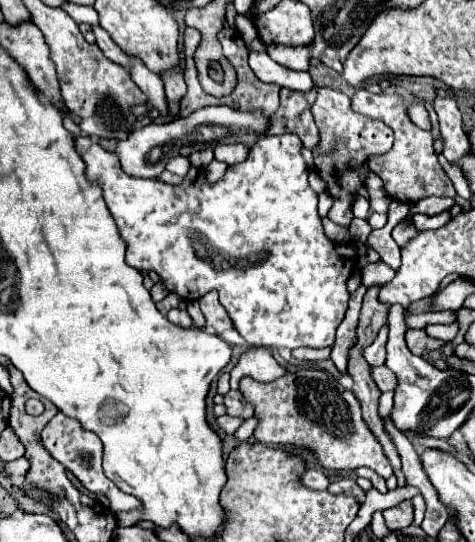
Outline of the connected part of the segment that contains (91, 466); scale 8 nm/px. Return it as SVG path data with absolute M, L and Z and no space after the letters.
M58 411L56 417L44 427L44 431L42 431L40 437L42 437L44 447L50 451L50 455L56 461L60 461L88 491L102 493L102 495L106 495L110 499L110 511L112 513L116 513L116 511L130 511L130 509L138 509L140 507L138 499L132 499L132 495L122 493L114 485L114 481L110 481L104 475L104 469L102 469L102 441L92 431L82 429L82 425L78 423L78 419L70 419L70 417L66 417L66 415L62 415Z

